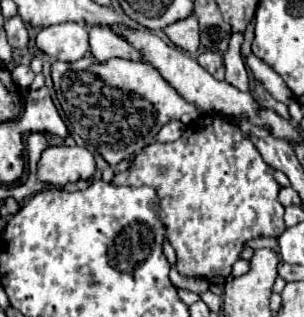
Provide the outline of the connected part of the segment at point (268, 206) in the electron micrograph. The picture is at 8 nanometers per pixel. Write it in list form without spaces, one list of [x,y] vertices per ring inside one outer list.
[[[207,115],[207,117],[201,117],[199,121],[195,121],[193,125],[189,125],[183,135],[173,141],[173,143],[153,143],[149,147],[145,147],[131,163],[131,167],[119,175],[115,175],[113,183],[115,185],[147,185],[147,187],[153,187],[157,191],[157,197],[159,197],[159,205],[161,205],[161,221],[165,223],[165,229],[167,229],[167,239],[169,243],[173,245],[175,253],[177,253],[177,271],[185,277],[203,277],[211,283],[223,283],[225,277],[231,273],[231,265],[239,259],[239,253],[243,249],[243,243],[247,239],[253,239],[253,237],[279,237],[283,231],[285,231],[285,221],[283,221],[283,205],[277,201],[277,195],[281,191],[281,185],[275,181],[275,169],[273,167],[267,167],[267,163],[263,163],[263,157],[259,155],[259,151],[255,151],[255,145],[251,143],[251,139],[247,139],[247,135],[243,135],[243,131],[239,127],[235,127],[229,119],[221,117],[221,115]]]

